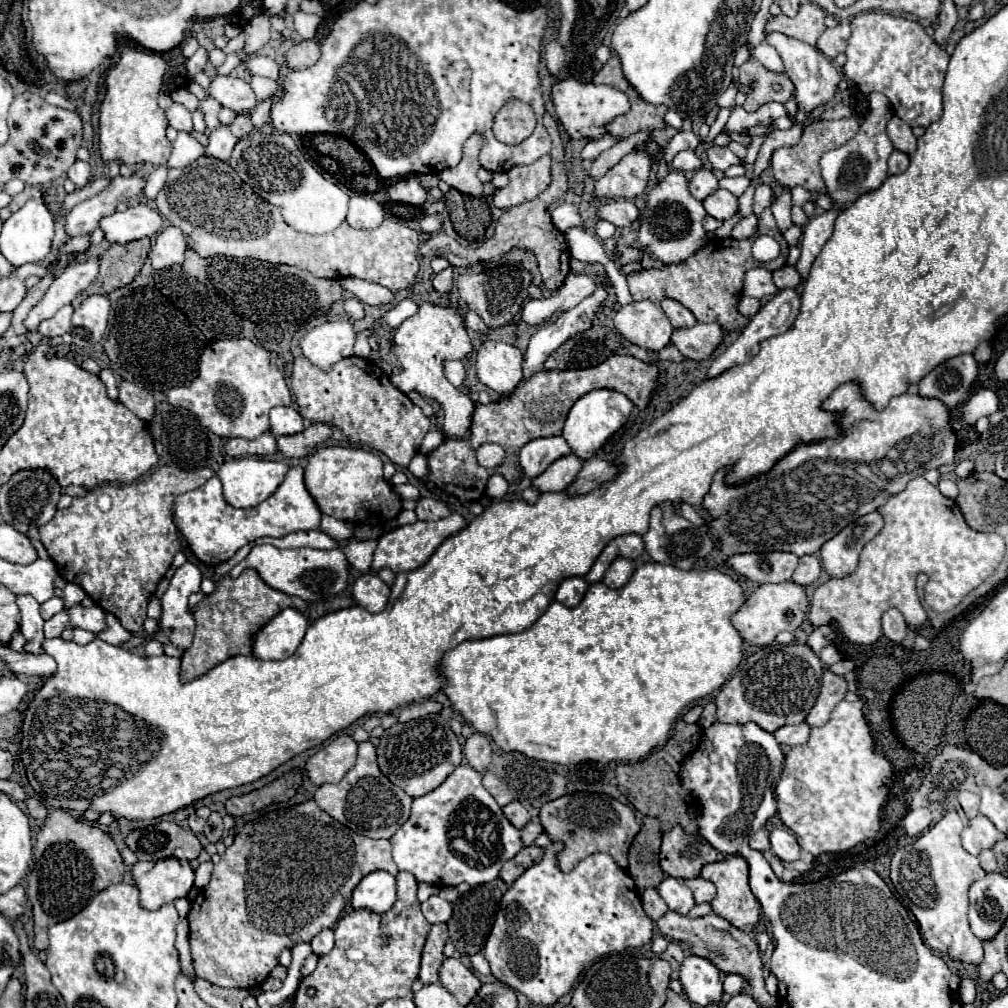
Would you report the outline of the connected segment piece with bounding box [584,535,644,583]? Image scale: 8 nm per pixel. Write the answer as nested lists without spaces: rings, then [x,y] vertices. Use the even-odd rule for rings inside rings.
[[[620,535],[616,539],[612,539],[606,549],[600,553],[600,557],[596,559],[594,567],[590,569],[590,573],[584,577],[588,583],[596,583],[602,579],[604,571],[610,567],[610,563],[618,557],[626,557],[630,561],[636,561],[640,555],[644,553],[644,541],[640,535]]]

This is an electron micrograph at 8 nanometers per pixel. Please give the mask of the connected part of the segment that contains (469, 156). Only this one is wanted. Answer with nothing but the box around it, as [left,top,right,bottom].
[440,135,496,197]

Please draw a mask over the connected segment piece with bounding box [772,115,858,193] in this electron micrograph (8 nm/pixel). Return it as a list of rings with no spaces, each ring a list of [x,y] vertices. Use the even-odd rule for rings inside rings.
[[[844,117],[844,119],[838,119],[838,121],[820,121],[820,123],[814,123],[810,127],[804,127],[804,137],[800,139],[800,143],[792,149],[778,149],[774,155],[772,155],[772,173],[776,177],[776,181],[782,185],[782,187],[804,187],[808,191],[818,191],[818,193],[826,193],[826,187],[824,187],[824,181],[820,177],[820,167],[818,167],[818,161],[822,157],[824,151],[830,151],[842,143],[846,143],[848,139],[852,139],[854,135],[858,133],[858,121],[856,117]]]

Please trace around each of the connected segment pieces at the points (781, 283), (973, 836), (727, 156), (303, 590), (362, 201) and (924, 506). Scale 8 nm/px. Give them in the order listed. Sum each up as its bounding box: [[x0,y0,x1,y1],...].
[[774,267,800,289],[962,815,1004,855],[706,145,742,173],[228,545,348,601],[346,193,386,229],[808,477,1004,645]]

